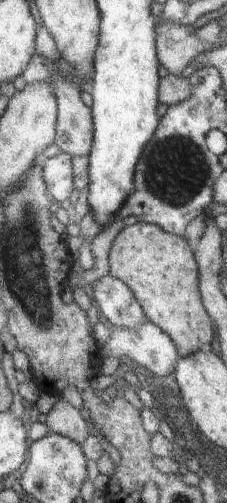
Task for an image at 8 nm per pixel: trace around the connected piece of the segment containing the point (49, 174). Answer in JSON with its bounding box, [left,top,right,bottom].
[42,151,74,202]

